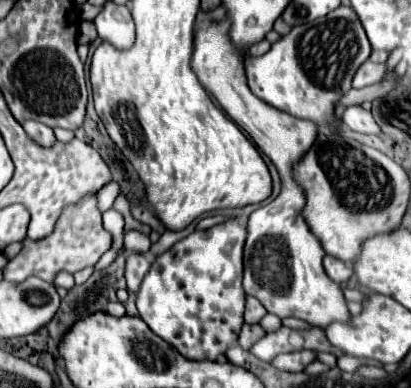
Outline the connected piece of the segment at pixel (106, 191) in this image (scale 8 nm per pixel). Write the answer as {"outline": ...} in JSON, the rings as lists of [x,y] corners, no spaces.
{"outline":[[[111,181],[109,185],[105,185],[105,187],[97,193],[97,207],[99,207],[99,211],[101,211],[101,213],[109,211],[109,209],[113,207],[117,195],[119,195],[119,185],[117,185],[115,181]]]}

